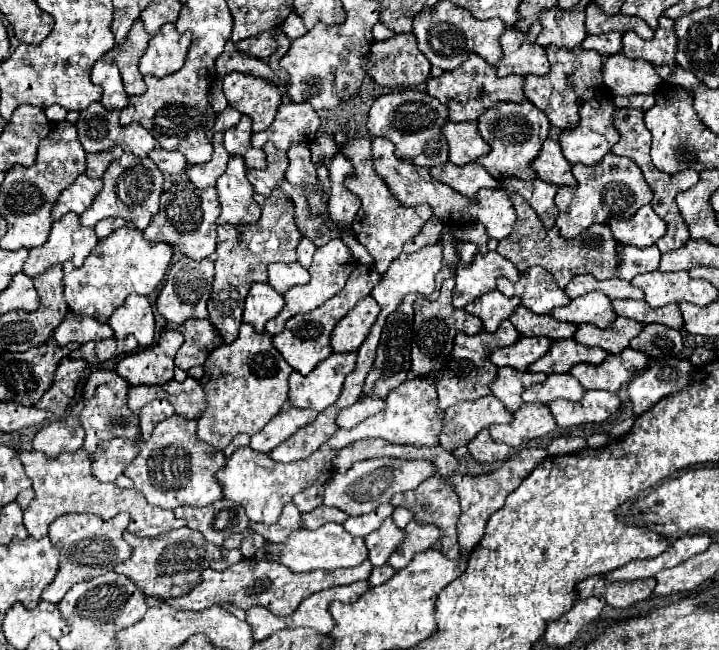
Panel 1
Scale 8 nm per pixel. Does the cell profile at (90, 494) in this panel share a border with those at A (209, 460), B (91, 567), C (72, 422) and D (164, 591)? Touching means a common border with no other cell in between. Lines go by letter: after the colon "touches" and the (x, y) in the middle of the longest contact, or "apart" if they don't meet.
A: touches (149, 502)
B: touches (91, 514)
C: touches (58, 456)
D: touches (156, 536)

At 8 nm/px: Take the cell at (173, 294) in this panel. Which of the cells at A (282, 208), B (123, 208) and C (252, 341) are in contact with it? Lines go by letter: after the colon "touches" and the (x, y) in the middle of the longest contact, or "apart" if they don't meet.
A: touches (211, 287)
B: apart
C: apart

